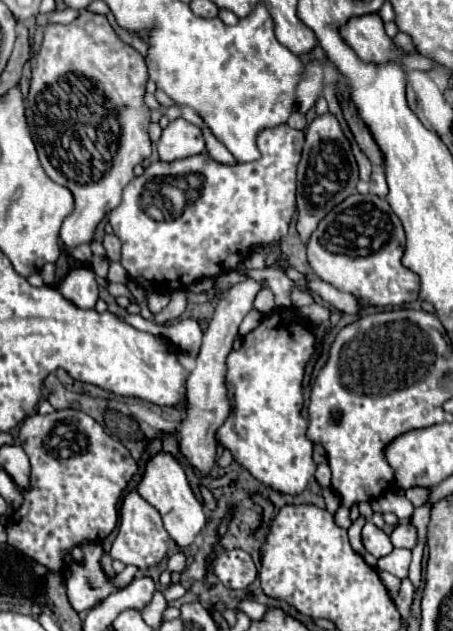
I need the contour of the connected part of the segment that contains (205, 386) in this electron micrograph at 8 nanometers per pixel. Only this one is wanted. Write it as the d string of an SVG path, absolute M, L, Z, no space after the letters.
M249 278L247 282L239 282L231 286L221 298L215 308L215 314L209 322L209 328L203 336L203 346L199 356L193 358L188 354L179 352L179 362L189 372L187 386L183 386L183 395L185 396L185 420L181 424L181 454L185 460L199 468L203 474L207 474L213 464L215 464L215 450L217 450L217 430L229 416L231 404L227 398L227 386L225 386L225 358L229 356L233 342L237 338L237 330L241 320L251 312L253 300L261 288L261 282L255 282Z

